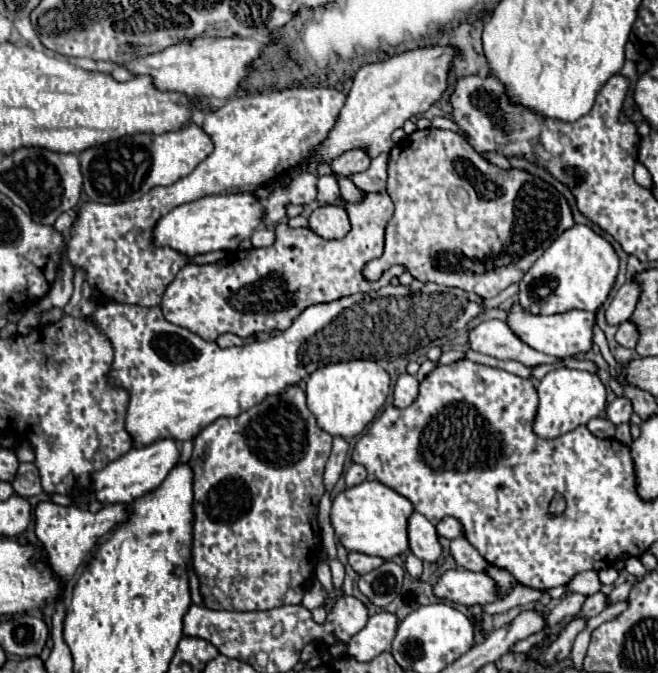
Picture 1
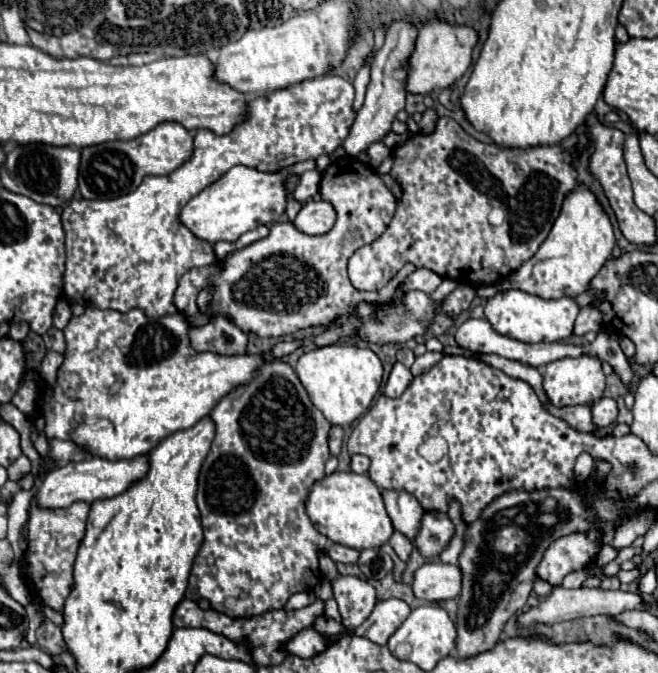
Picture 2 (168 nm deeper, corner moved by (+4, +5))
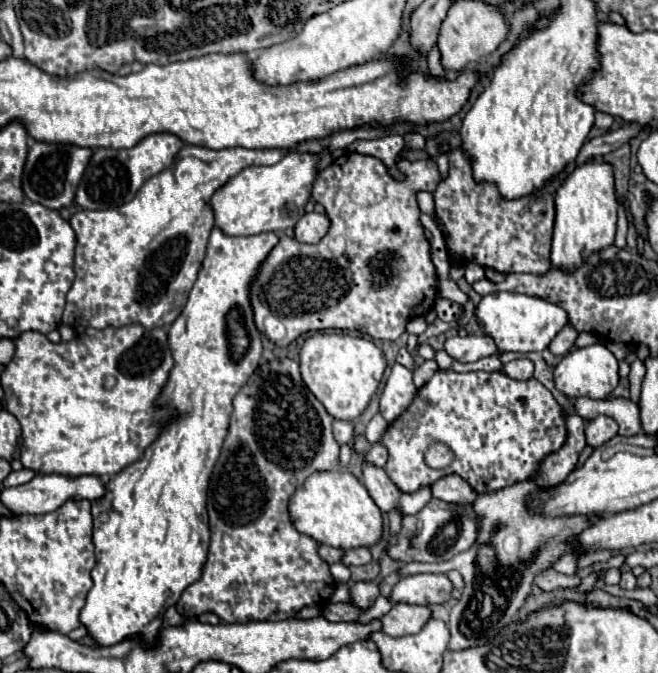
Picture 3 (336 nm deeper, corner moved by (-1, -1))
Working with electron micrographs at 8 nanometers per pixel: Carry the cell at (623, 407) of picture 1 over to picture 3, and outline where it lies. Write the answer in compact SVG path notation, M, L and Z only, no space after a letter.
M597 415L595 419L589 419L587 421L587 429L585 429L585 435L587 435L587 443L591 447L599 447L601 443L609 441L613 435L617 435L617 421L609 415Z

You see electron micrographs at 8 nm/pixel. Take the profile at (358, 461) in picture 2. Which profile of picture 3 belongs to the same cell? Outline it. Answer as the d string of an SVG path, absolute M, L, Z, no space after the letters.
M375 443L371 447L371 451L365 453L363 461L369 463L369 465L375 465L375 467L385 467L385 463L387 463L387 451L385 451L385 447L381 447L379 443Z

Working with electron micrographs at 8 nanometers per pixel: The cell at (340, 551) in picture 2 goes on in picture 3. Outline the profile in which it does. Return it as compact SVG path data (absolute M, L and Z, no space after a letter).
M321 545L319 547L319 555L327 561L327 563L341 563L343 559L343 551L337 547L329 547L329 545Z

